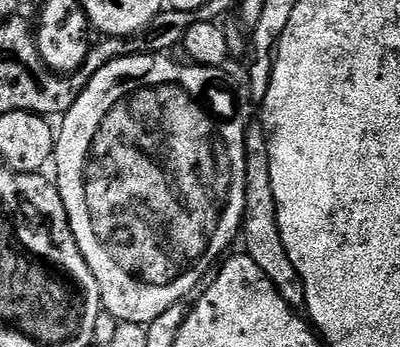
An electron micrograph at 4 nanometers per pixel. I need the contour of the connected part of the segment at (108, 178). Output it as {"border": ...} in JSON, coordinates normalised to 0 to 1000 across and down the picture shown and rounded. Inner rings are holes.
{"border":[[[420,156],[330,159],[278,176],[198,268],[198,291],[150,346],[138,389],[138,524],[168,602],[173,657],[198,706],[198,729],[218,752],[238,810],[248,821],[253,882],[305,931],[373,934],[398,902],[428,890],[428,879],[455,870],[463,850],[480,853],[495,836],[493,813],[525,790],[523,767],[565,732],[573,697],[595,686],[603,628],[613,622],[613,360],[598,297],[583,288],[583,251],[550,193],[505,193],[470,179],[440,182]]]}

